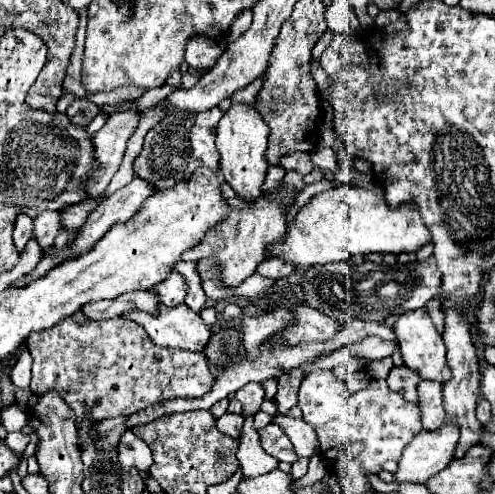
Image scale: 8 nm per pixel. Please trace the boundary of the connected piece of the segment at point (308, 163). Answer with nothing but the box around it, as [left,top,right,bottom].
[282,152,314,176]

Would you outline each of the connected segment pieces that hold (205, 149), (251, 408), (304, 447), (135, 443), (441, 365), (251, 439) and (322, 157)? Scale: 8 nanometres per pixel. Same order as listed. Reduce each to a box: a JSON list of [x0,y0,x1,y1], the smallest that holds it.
[[134,108,224,190],[236,382,264,416],[272,416,318,458],[118,430,152,472],[394,310,450,382],[238,416,278,478],[312,146,338,172]]

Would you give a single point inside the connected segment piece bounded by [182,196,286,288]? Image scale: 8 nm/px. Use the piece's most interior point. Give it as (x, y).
(239, 243)

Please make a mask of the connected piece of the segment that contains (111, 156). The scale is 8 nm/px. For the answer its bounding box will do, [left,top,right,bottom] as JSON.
[86,112,138,198]

